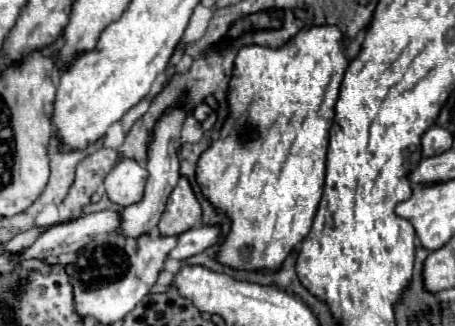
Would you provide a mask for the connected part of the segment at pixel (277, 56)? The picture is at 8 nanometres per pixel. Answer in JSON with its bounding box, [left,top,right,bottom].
[196,26,348,272]

